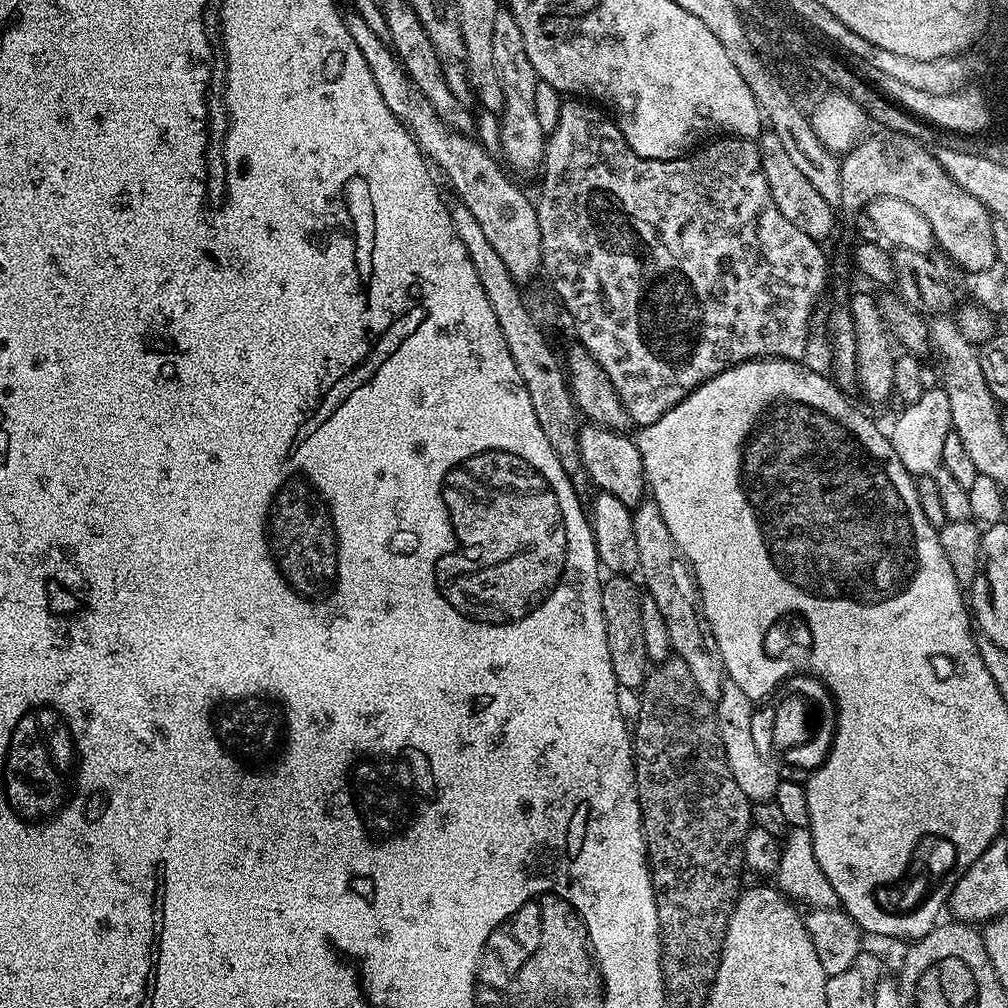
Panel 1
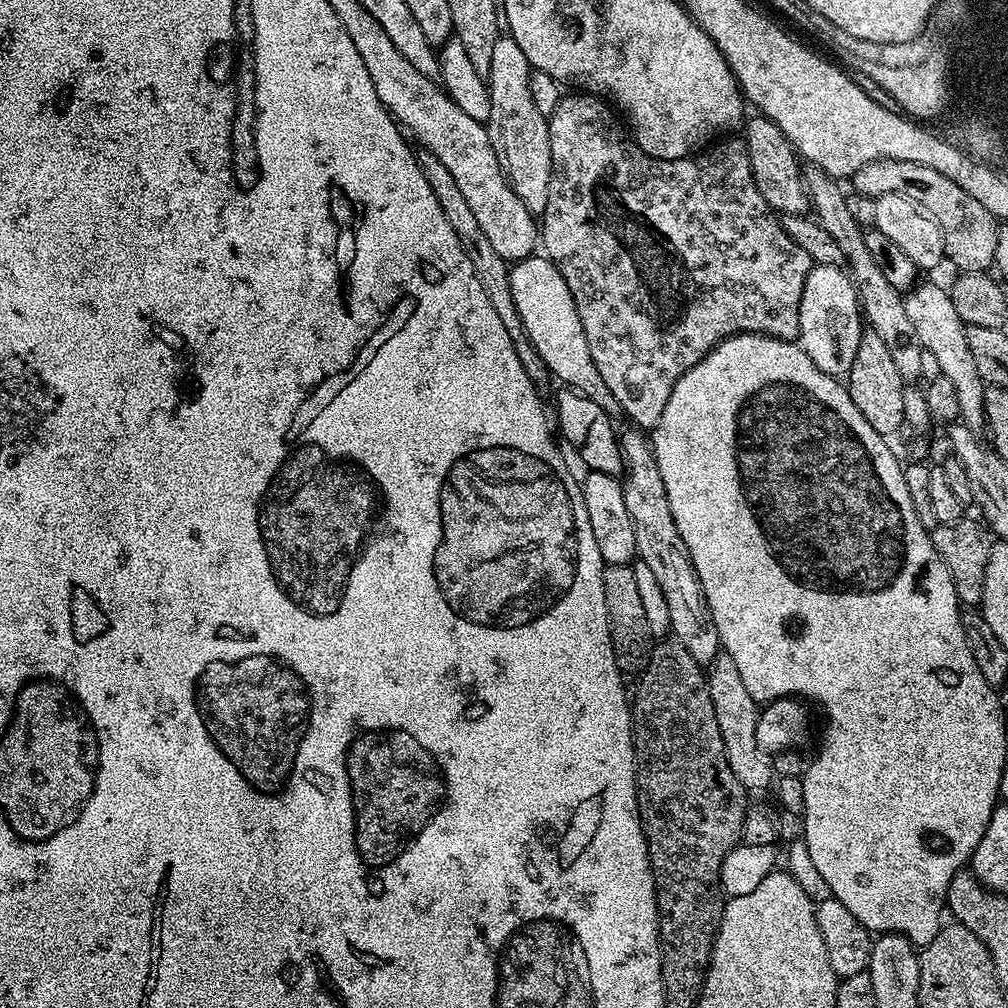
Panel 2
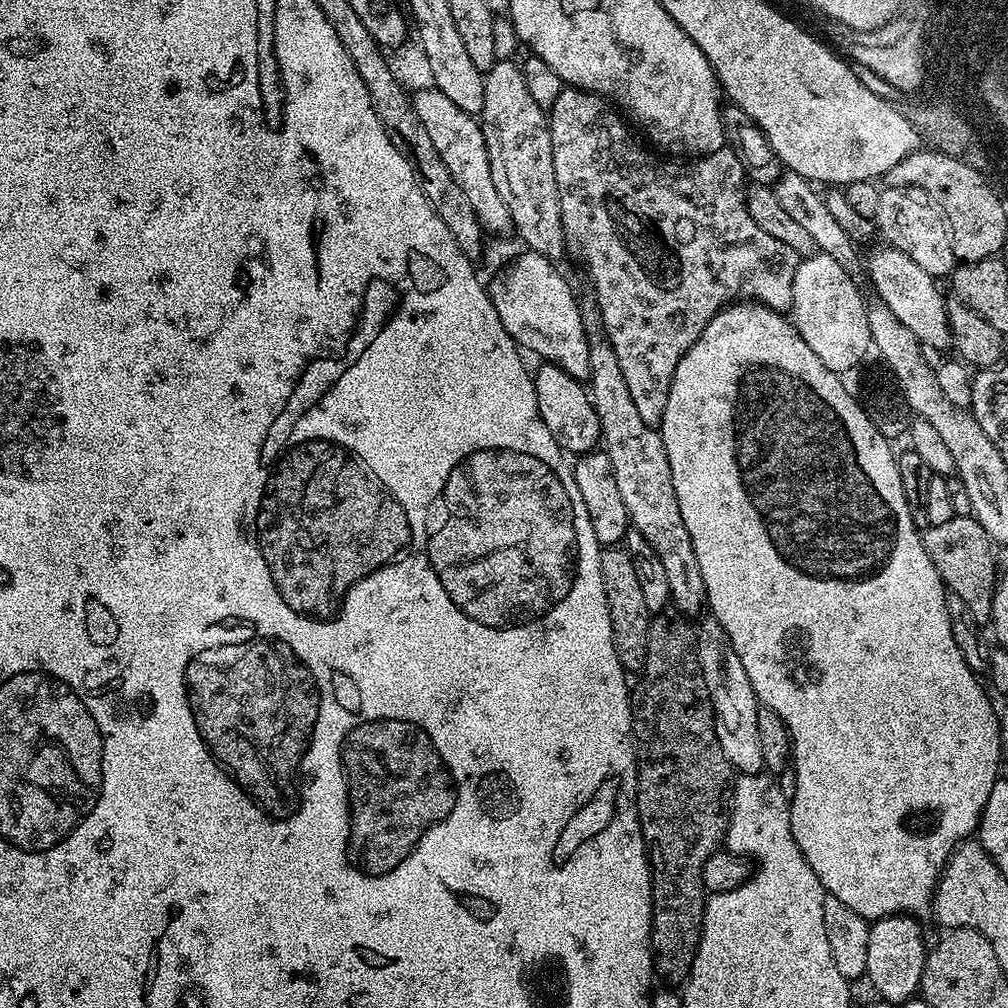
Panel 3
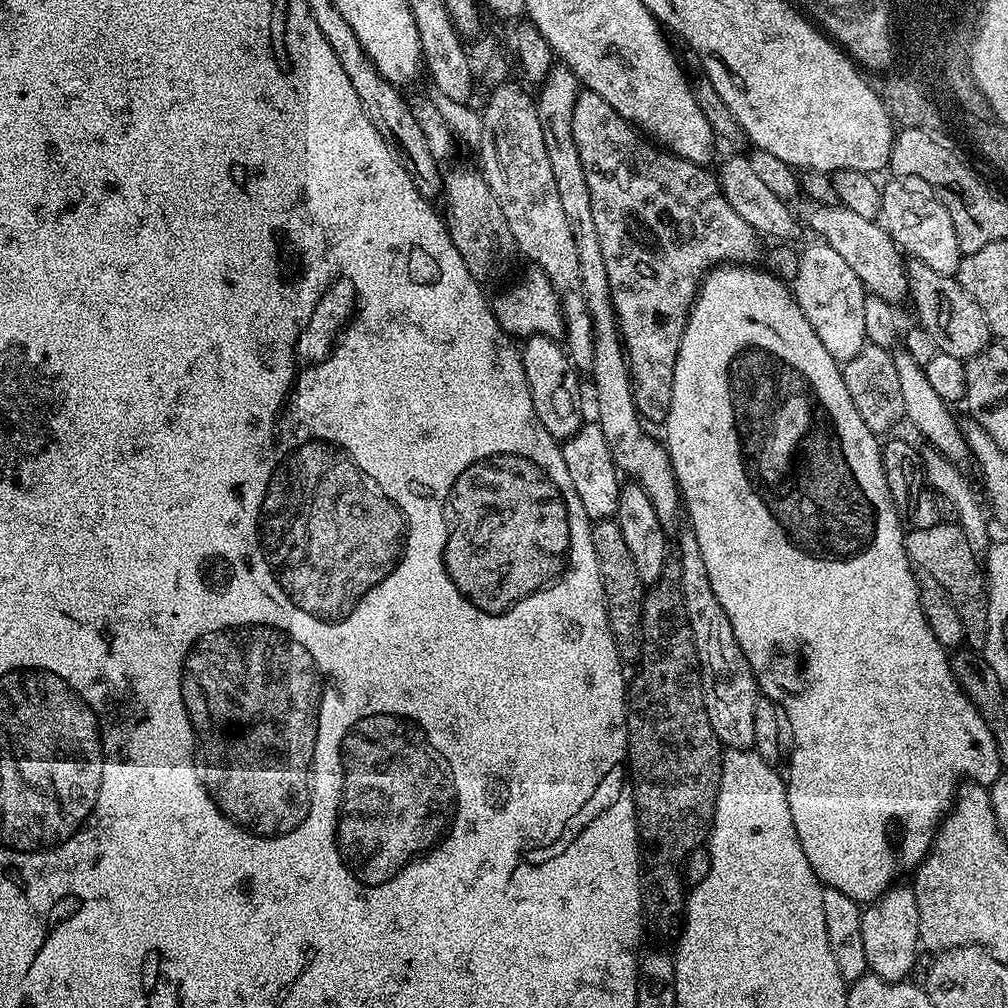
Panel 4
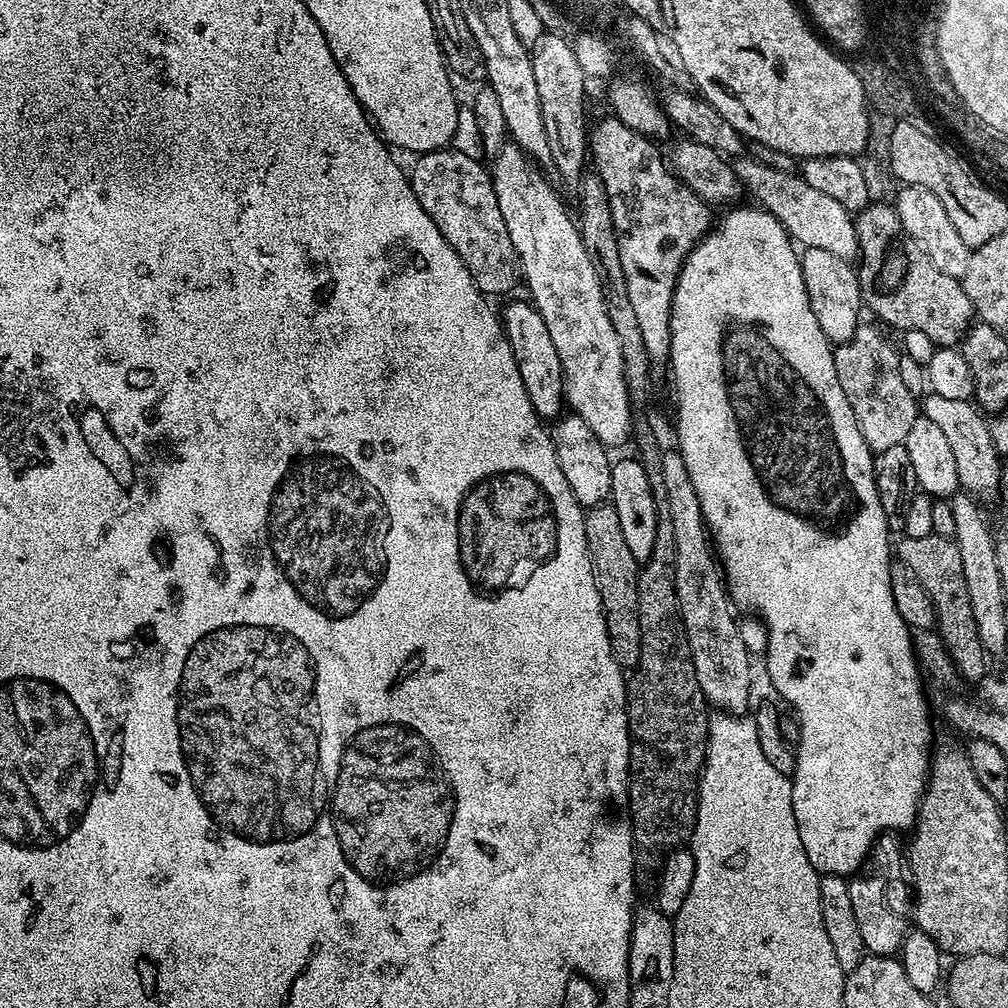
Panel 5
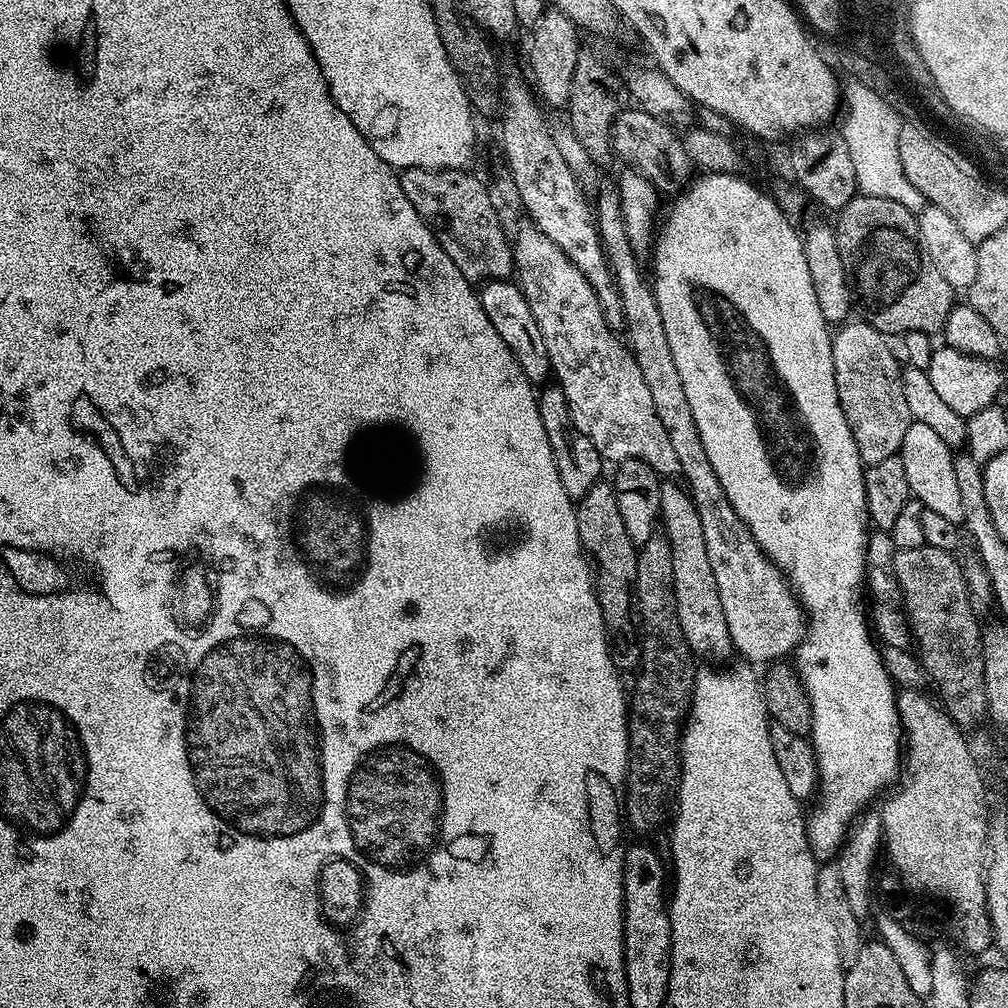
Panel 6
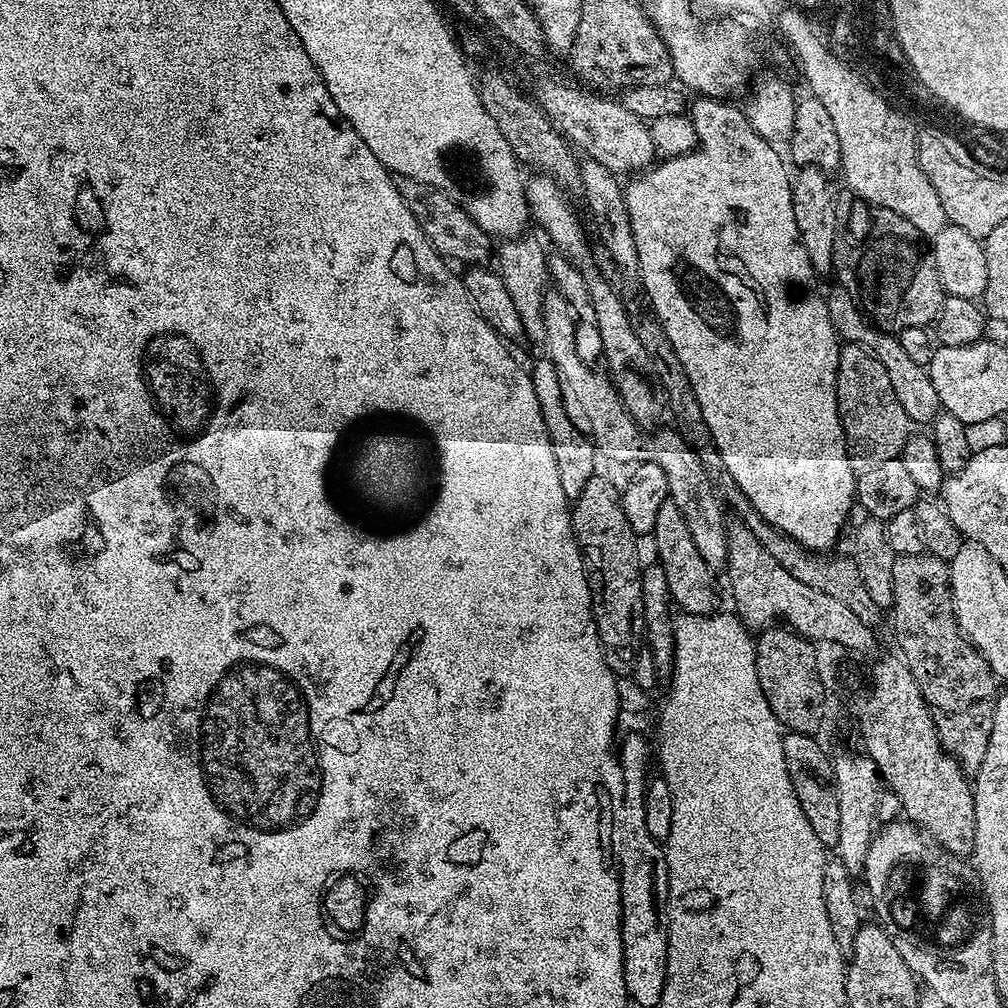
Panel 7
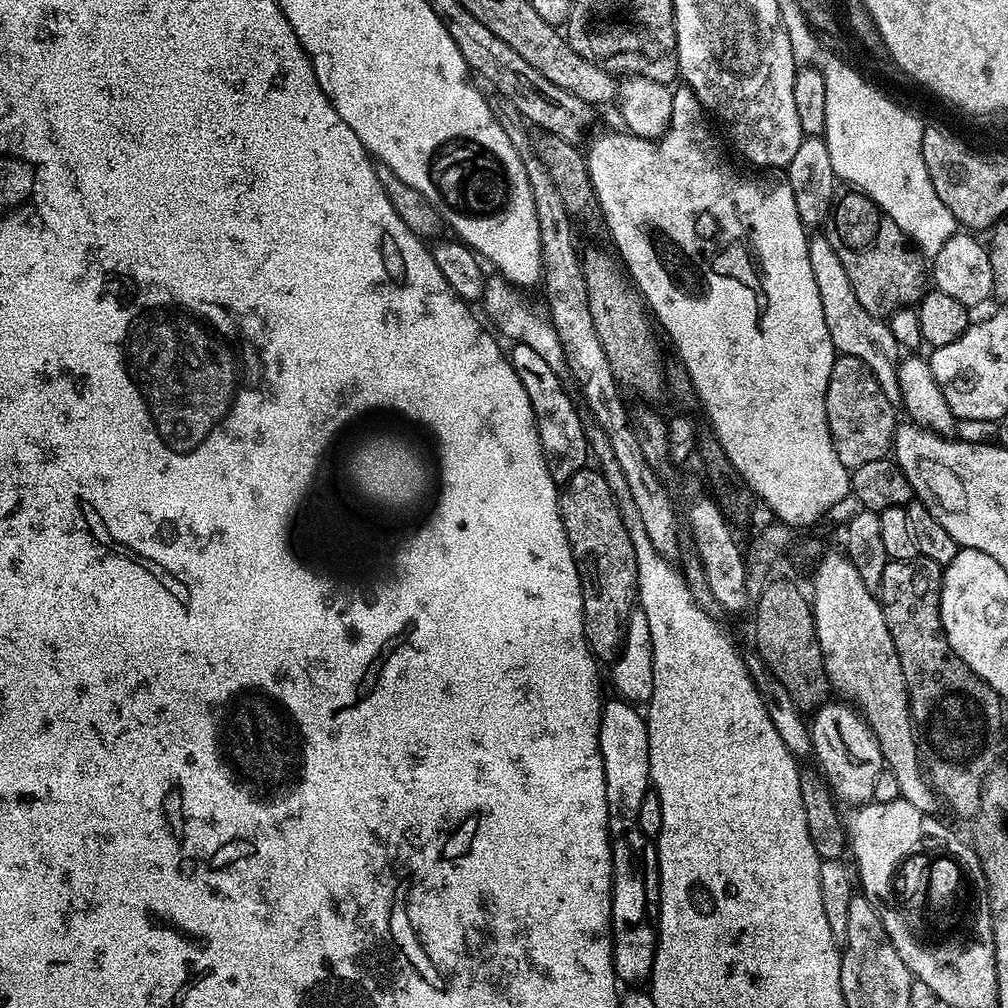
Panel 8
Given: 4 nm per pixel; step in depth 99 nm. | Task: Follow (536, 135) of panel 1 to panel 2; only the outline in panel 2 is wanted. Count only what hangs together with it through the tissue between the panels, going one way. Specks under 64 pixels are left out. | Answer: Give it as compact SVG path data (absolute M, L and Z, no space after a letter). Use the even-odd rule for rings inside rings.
M502 34L498 42L494 42L494 51L490 61L490 74L486 77L490 96L490 116L486 123L490 134L490 146L494 146L494 154L498 154L498 166L502 166L502 174L508 185L522 198L526 210L533 214L542 214L546 210L546 194L550 186L550 170L552 159L550 158L550 130L548 129L548 117L543 116L534 103L534 97L530 94L530 74L533 72L526 54L522 54L518 42L507 34Z

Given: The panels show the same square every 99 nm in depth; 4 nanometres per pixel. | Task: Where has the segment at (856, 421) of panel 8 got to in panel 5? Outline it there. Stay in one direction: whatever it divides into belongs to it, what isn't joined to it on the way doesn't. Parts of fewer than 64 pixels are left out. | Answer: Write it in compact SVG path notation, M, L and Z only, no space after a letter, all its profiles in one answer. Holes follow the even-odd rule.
M861 324L850 340L837 345L833 352L838 382L854 410L868 448L878 453L904 444L914 420L920 415L920 408L913 389L906 387L901 379L899 351L895 351L874 327Z

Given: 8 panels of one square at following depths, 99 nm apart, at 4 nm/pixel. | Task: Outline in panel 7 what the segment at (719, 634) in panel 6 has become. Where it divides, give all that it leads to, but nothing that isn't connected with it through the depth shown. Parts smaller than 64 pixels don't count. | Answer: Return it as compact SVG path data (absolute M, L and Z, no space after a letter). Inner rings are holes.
M671 502L658 510L658 522L654 522L651 539L656 539L658 563L666 570L668 592L672 596L673 605L684 607L683 611L690 616L707 616L717 611L716 576L710 566L706 566L702 554L698 554L698 546L694 546L694 538L690 538L690 529L686 526L686 518L682 518L682 510Z

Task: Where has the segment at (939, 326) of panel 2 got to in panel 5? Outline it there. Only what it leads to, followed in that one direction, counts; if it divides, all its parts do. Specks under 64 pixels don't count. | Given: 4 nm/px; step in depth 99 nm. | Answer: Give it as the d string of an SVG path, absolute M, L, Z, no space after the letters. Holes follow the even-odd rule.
M740 158L734 164L736 176L744 183L747 193L787 230L795 243L804 248L827 250L843 260L851 261L859 255L856 226L853 215L834 198L819 193L796 172L774 170L756 159Z

